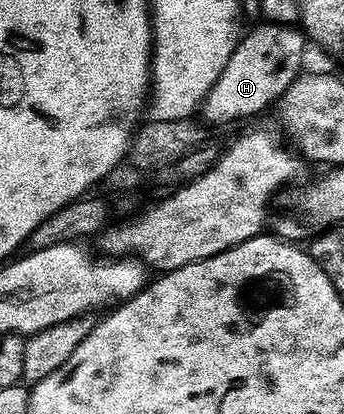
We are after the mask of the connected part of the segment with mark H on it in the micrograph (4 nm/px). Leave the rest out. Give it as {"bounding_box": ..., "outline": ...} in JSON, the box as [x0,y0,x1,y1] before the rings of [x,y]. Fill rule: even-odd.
{"bounding_box":[201,21,304,125],"outline":[[[263,21],[260,24],[236,42],[235,52],[229,57],[221,77],[204,99],[201,116],[207,122],[219,125],[261,112],[270,104],[272,106],[300,74],[304,32],[286,23]]]}

